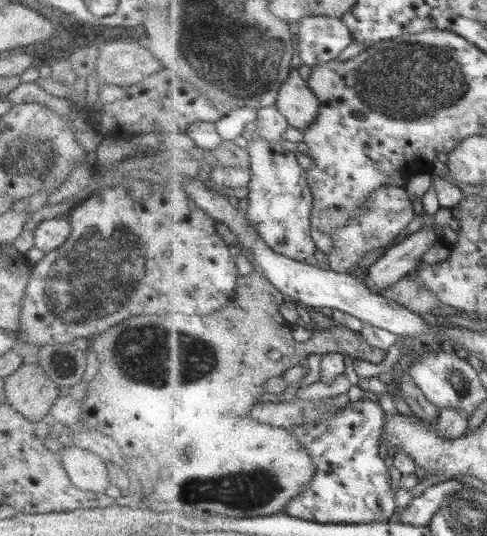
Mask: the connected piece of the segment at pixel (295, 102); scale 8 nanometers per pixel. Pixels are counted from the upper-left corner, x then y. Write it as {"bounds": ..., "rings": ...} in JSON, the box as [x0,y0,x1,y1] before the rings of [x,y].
{"bounds":[277,68,320,132],"rings":[[[292,68],[288,82],[280,90],[277,105],[289,124],[301,132],[308,131],[320,113],[320,97],[310,88],[309,81],[302,78],[298,68]]]}

